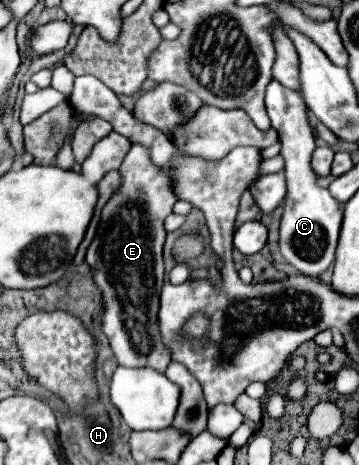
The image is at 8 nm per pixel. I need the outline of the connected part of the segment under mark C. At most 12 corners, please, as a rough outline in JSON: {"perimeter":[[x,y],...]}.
{"perimeter":[[301,92],[265,94],[283,144],[287,198],[279,248],[305,276],[335,260],[343,204],[311,168]]}

